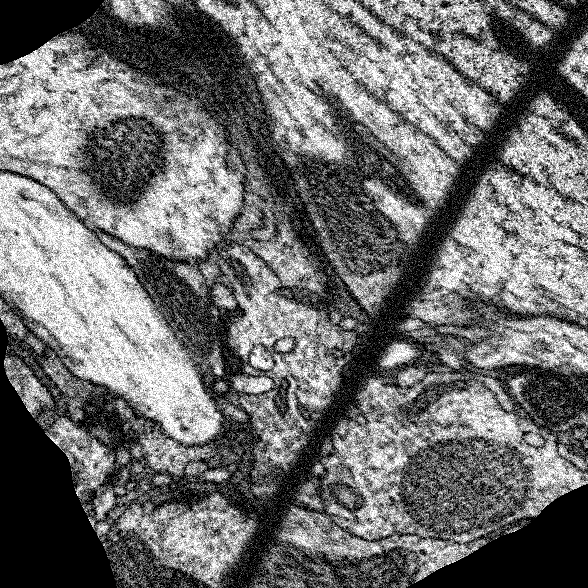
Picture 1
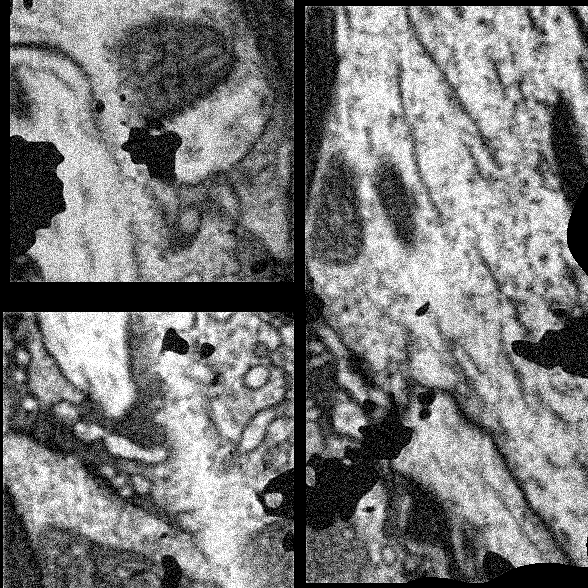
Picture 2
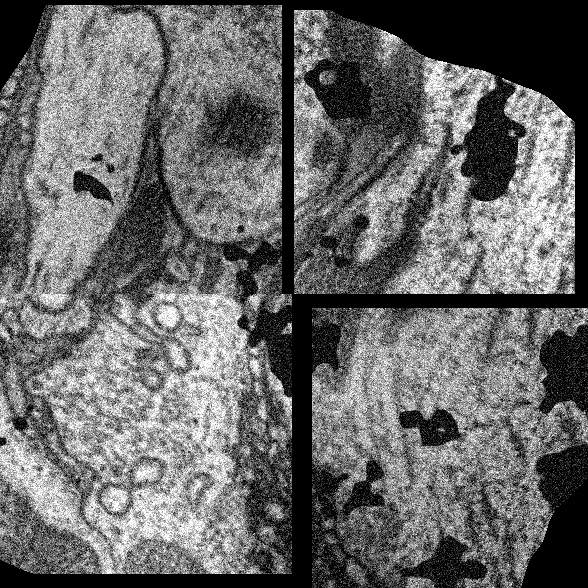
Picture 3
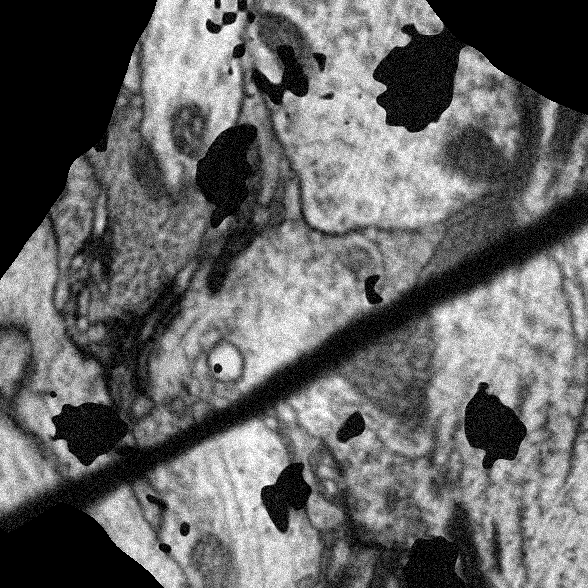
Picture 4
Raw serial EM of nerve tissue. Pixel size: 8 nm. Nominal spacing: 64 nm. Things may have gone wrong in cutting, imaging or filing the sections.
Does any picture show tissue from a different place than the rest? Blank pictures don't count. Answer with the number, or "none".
none

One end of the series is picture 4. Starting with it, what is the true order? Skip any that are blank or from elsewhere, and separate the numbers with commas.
4, 3, 1, 2

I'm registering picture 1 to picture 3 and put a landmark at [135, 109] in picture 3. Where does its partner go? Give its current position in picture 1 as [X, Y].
[64, 225]

